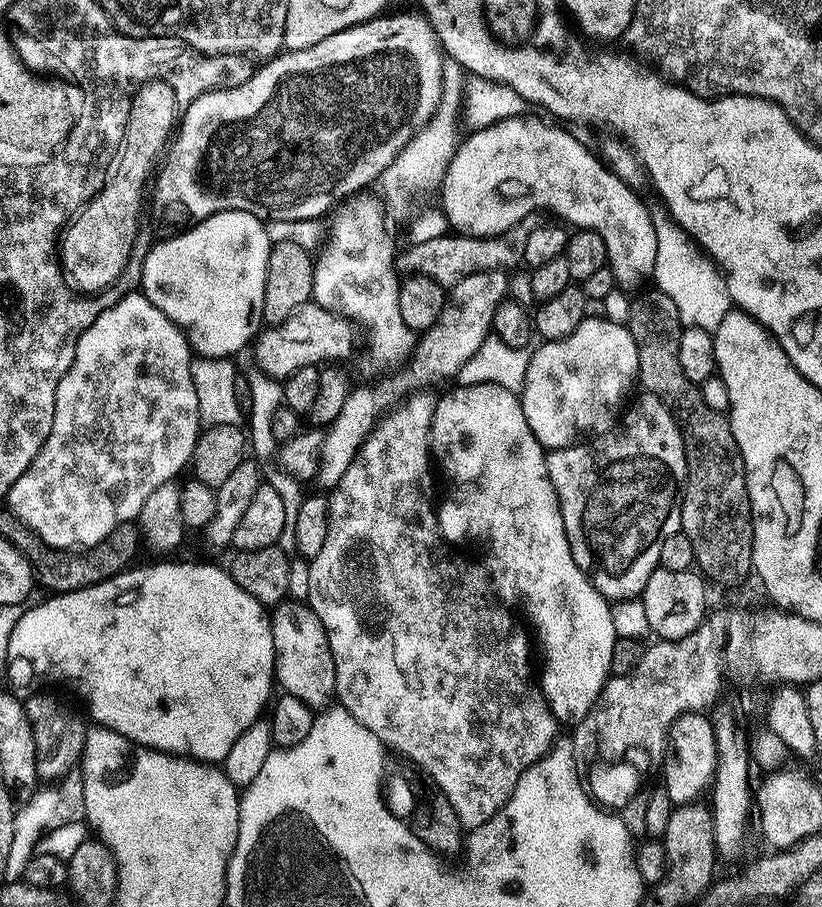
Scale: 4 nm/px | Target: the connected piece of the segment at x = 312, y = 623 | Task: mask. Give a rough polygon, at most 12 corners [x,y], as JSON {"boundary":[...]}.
{"boundary":[[307,603],[271,609],[275,683],[314,710],[333,703],[328,631]]}

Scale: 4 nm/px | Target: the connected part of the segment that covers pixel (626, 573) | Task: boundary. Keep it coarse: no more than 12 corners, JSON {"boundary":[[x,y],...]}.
{"boundary":[[652,392],[547,453],[574,562],[635,600],[688,467]]}

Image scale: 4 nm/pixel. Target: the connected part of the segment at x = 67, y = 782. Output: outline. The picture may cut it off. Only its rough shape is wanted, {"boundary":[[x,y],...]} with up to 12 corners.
{"boundary":[[69,771],[17,807],[2,873],[23,879],[40,839],[83,819],[84,783]]}

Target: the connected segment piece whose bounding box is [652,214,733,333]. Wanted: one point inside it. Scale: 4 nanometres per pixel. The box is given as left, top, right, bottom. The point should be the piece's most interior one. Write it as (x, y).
(684, 270)

